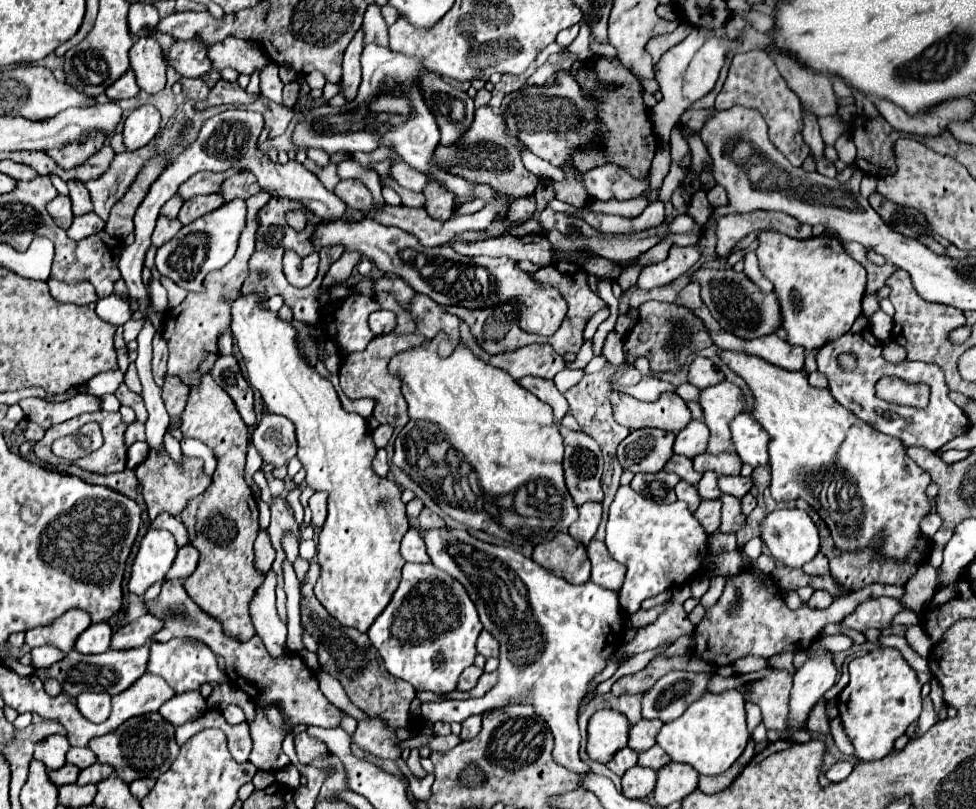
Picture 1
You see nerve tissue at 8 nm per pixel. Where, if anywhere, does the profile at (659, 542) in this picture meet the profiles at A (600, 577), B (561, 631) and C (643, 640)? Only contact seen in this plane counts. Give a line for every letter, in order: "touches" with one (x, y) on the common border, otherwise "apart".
A: touches (617, 562)
B: touches (620, 603)
C: touches (681, 585)

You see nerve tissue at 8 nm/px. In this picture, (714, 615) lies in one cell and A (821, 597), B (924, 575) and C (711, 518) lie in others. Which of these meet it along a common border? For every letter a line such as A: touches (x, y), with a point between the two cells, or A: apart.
A: touches (819, 608)
B: touches (905, 590)
C: apart

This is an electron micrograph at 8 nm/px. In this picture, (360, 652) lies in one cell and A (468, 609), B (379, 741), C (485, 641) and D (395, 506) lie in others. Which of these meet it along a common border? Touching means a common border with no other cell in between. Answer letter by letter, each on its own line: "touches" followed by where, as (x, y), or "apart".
A: touches (384, 664)
B: touches (390, 728)
C: apart
D: touches (324, 606)

